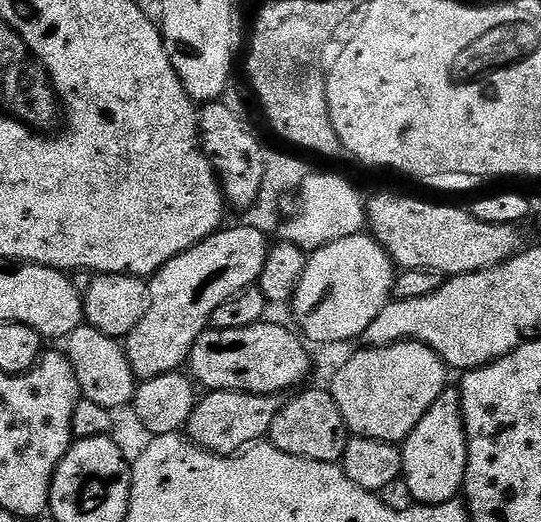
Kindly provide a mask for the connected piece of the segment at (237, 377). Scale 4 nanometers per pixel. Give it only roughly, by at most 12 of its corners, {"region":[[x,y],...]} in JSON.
{"region":[[266,324],[207,328],[190,352],[210,391],[282,395],[307,342]]}

